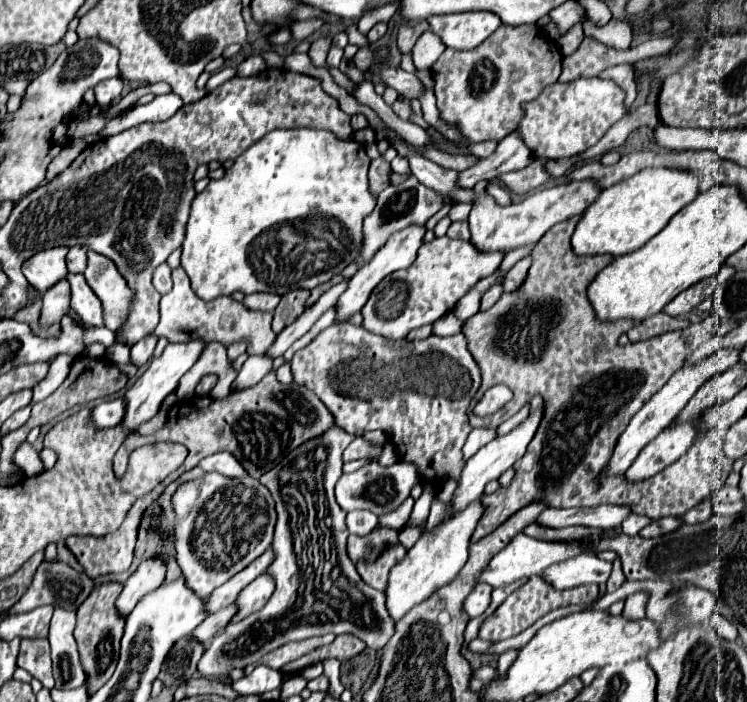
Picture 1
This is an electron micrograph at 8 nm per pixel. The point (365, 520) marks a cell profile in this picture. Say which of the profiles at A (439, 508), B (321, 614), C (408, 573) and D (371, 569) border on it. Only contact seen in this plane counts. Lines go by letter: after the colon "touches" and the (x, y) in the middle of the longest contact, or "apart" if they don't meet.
A: apart
B: touches (346, 524)
C: apart
D: apart

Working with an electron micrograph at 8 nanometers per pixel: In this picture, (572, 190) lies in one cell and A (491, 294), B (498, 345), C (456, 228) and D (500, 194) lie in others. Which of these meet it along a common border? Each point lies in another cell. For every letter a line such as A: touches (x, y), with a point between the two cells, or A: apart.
A: apart
B: touches (553, 225)
C: touches (469, 229)
D: touches (494, 197)

